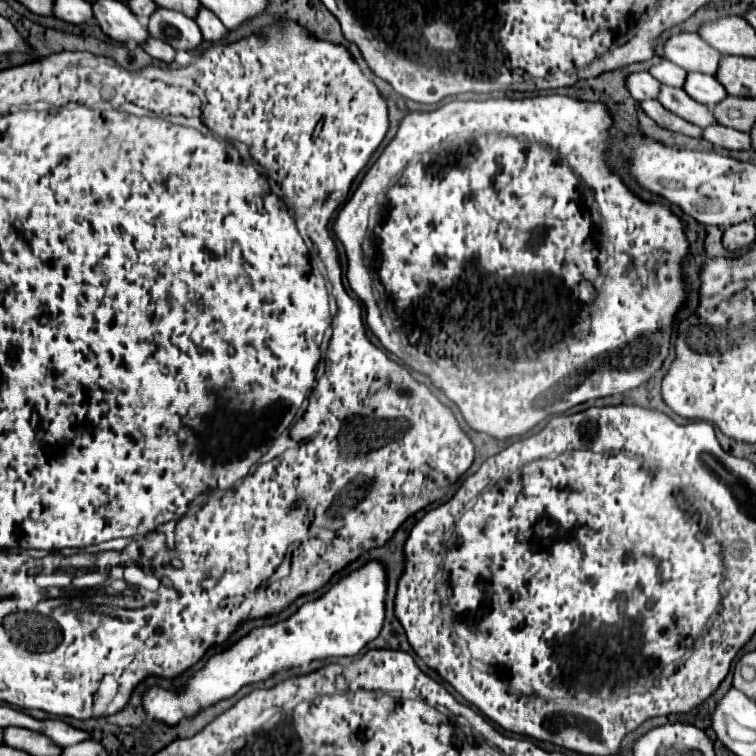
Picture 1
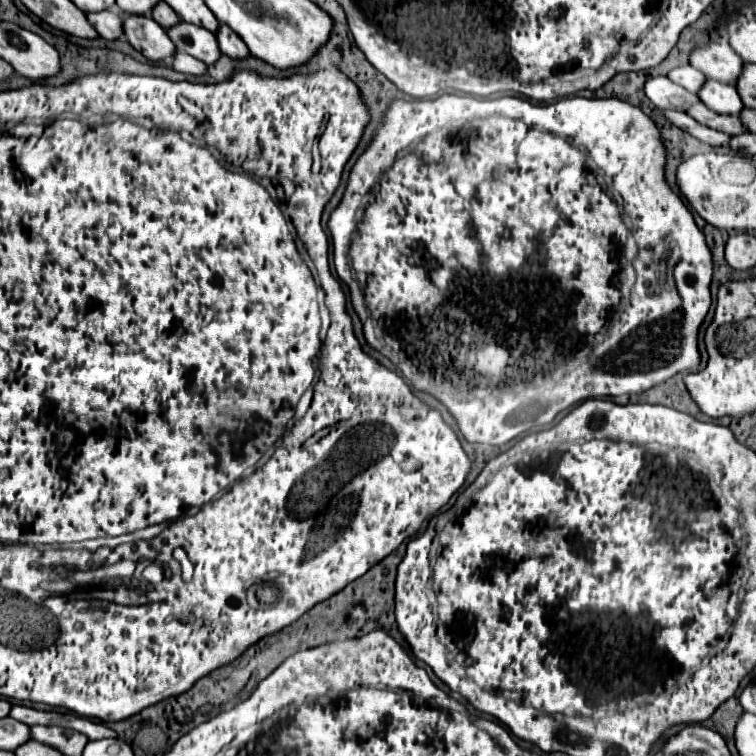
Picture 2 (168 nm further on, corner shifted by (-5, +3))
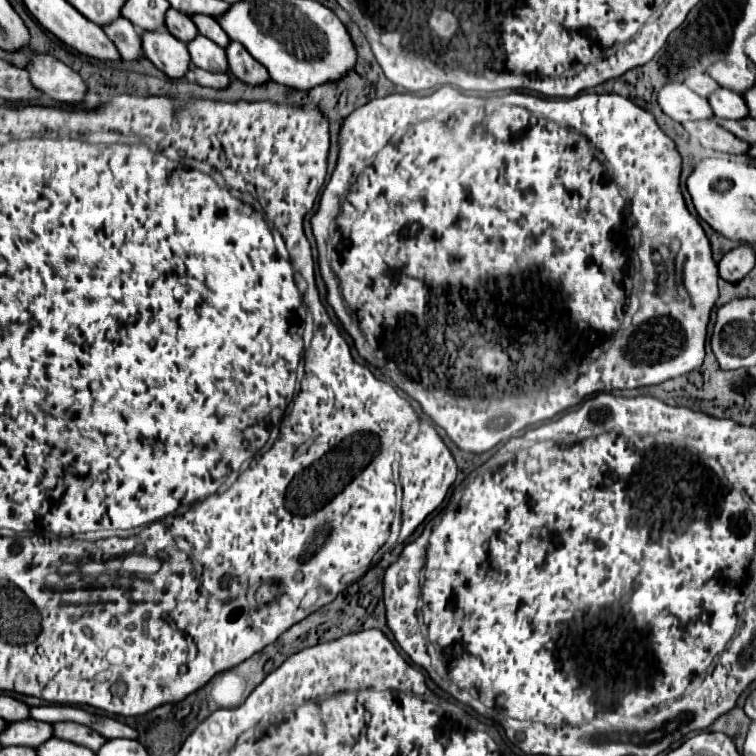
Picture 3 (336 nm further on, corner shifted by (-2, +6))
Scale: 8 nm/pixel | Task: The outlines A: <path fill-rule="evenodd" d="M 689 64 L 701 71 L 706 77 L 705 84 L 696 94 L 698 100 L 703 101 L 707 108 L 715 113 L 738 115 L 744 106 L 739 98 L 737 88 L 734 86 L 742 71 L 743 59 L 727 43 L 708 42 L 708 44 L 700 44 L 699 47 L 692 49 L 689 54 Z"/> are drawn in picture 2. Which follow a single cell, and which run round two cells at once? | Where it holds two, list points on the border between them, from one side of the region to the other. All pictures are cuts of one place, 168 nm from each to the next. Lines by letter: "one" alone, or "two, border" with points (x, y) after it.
A: two, border (706, 78), (720, 80), (734, 85)

